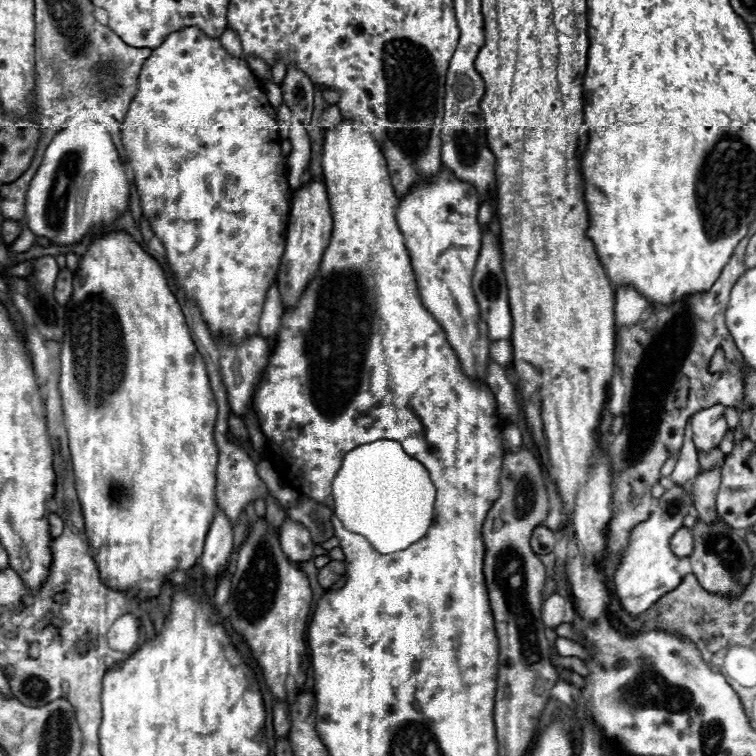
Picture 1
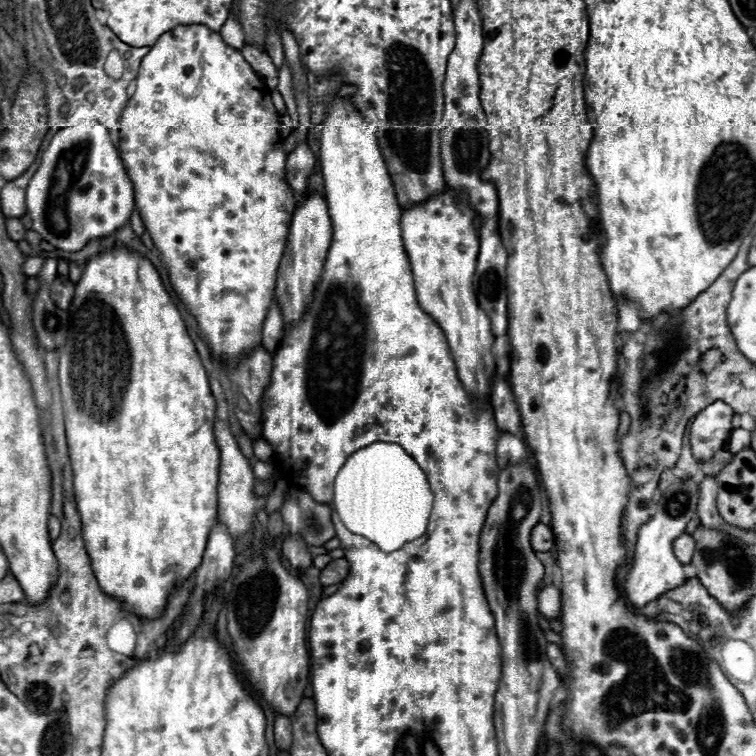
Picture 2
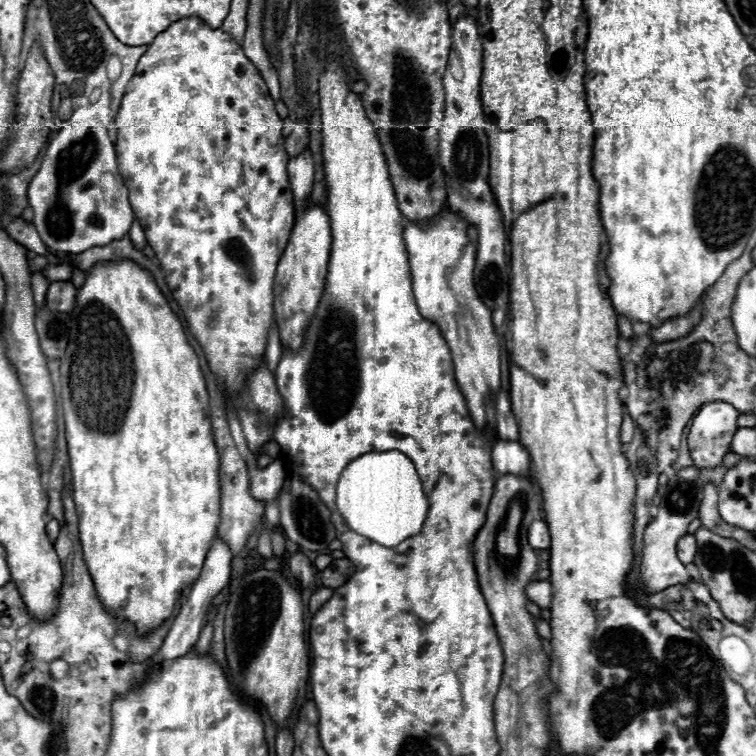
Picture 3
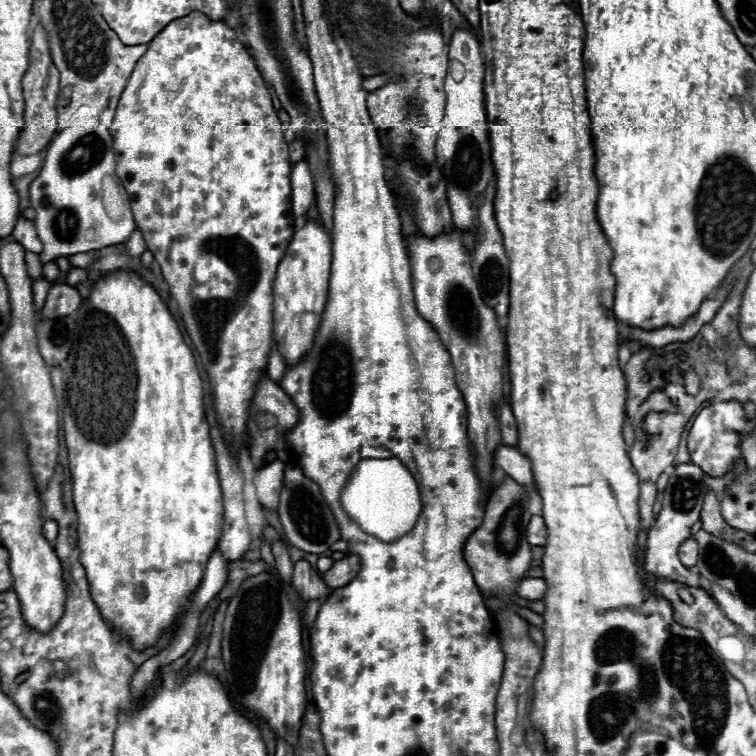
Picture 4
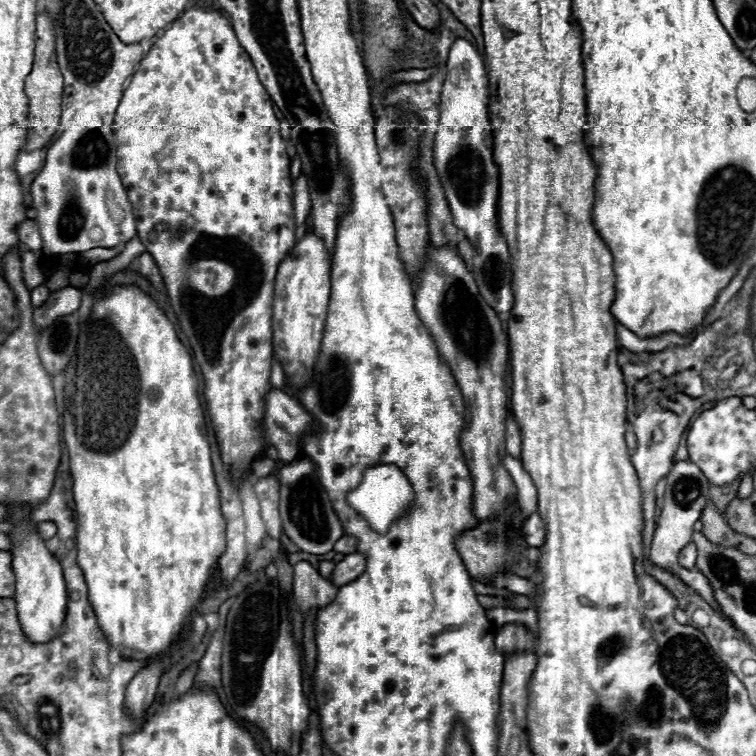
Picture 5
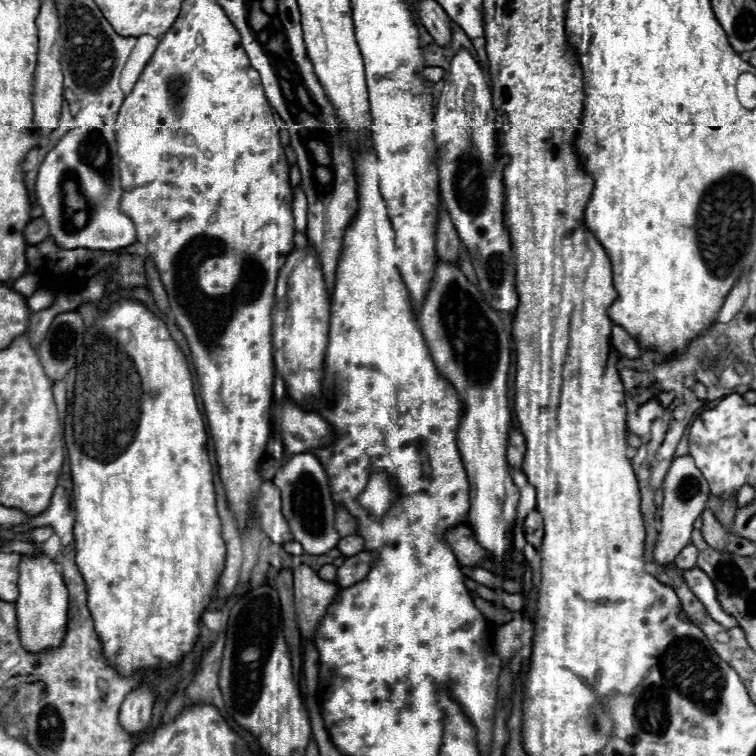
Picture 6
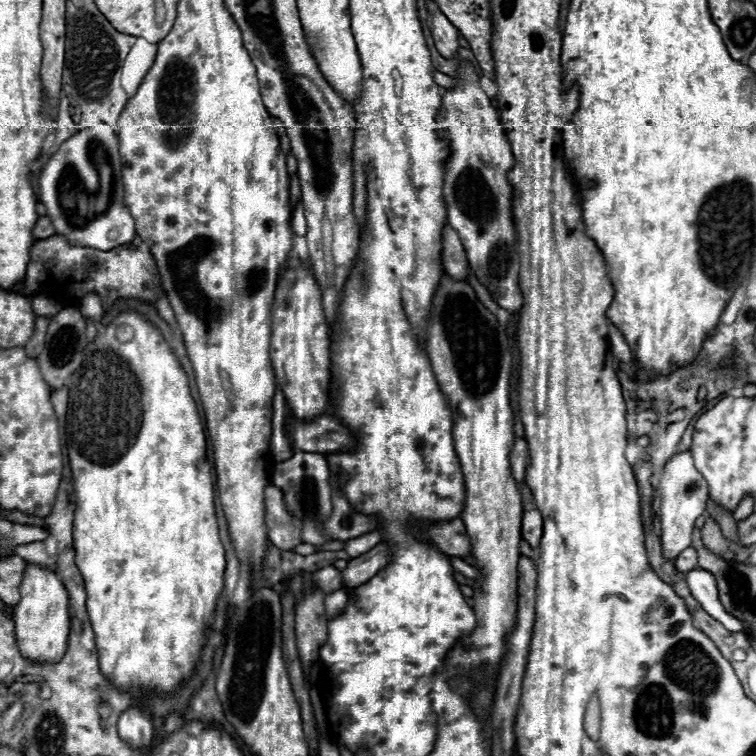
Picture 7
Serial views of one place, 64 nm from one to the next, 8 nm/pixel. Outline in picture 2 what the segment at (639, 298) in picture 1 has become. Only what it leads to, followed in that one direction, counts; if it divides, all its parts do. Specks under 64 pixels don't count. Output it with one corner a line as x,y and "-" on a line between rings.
620,302
618,304
618,330
620,332
636,332
640,328
640,316
636,304

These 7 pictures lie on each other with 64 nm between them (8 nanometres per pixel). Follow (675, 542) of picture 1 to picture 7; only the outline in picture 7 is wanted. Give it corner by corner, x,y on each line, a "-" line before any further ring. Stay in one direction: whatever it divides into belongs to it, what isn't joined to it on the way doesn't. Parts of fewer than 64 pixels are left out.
686,548
678,558
676,558
676,570
678,572
690,572
696,568
696,550

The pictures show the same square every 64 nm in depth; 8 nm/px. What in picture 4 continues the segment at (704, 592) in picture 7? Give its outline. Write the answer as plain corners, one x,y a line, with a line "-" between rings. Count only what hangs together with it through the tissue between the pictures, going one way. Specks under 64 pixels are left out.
678,464
674,474
668,480
666,490
664,490
662,510
658,512
656,522
654,522
654,526
650,528
650,534
648,534
648,548
646,548
646,562
644,562
646,572
656,574
658,578
668,578
668,580
674,580
674,582
682,582
686,586
696,586
696,588
706,586
702,576
692,574
678,560
678,548
682,546
684,540
688,540
692,536
690,526
700,518
700,510
702,510
706,494
708,494
708,486
704,482
704,472
696,464

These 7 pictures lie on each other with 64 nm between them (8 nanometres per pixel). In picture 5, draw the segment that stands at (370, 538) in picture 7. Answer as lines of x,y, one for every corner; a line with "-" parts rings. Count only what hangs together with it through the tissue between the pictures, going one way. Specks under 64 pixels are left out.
344,536
344,538
340,538
340,542
336,542
334,550
342,552
342,554
352,554
356,550
356,544
358,544
358,540
354,536

